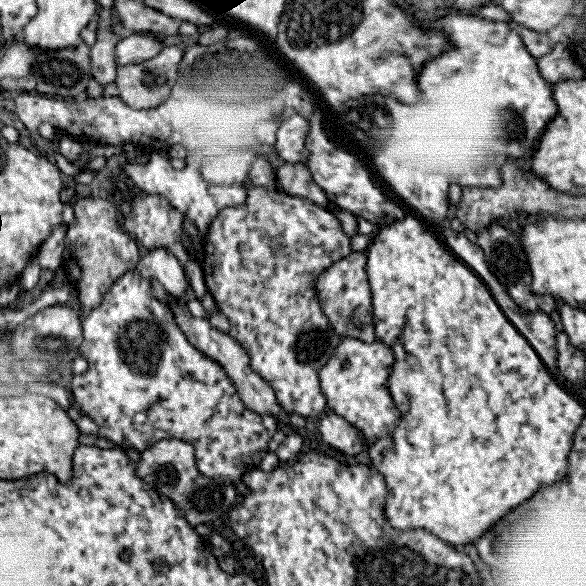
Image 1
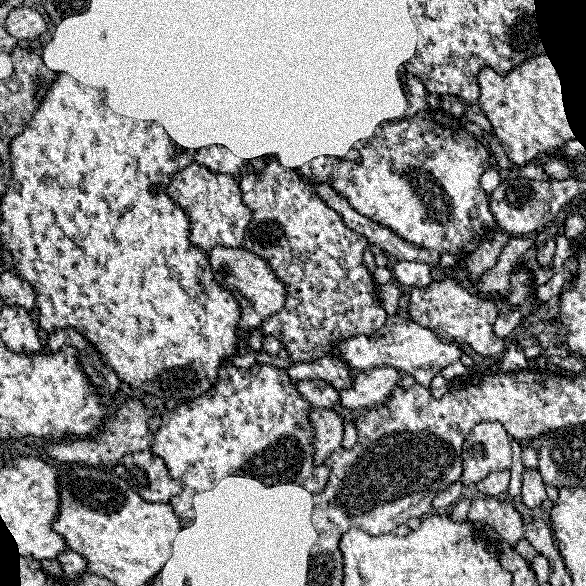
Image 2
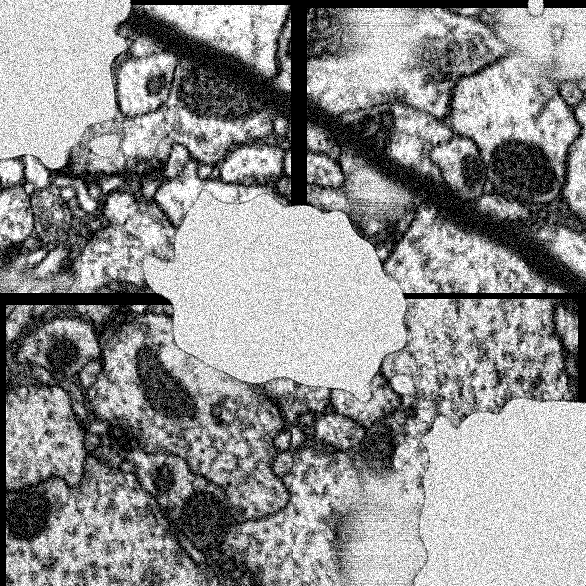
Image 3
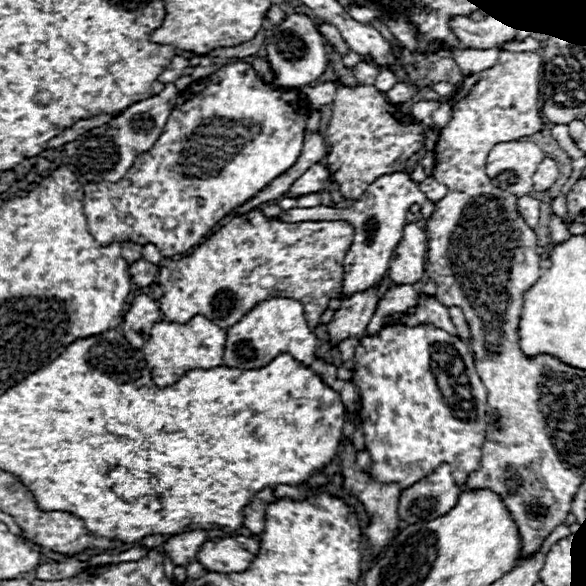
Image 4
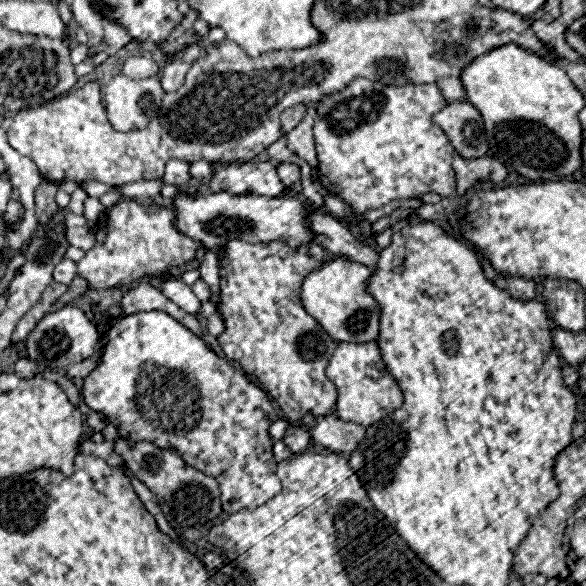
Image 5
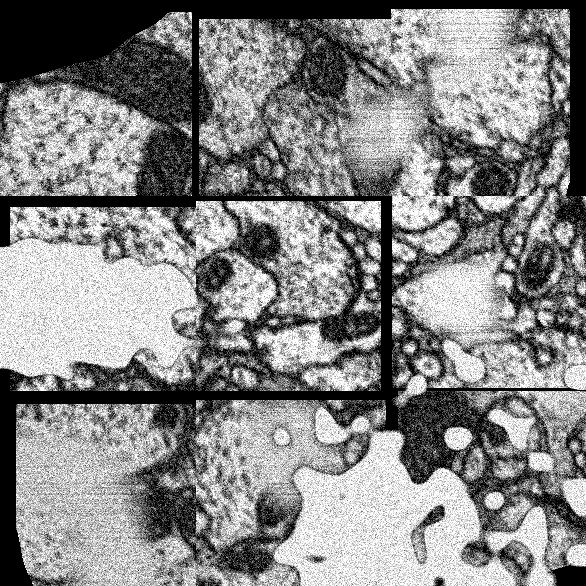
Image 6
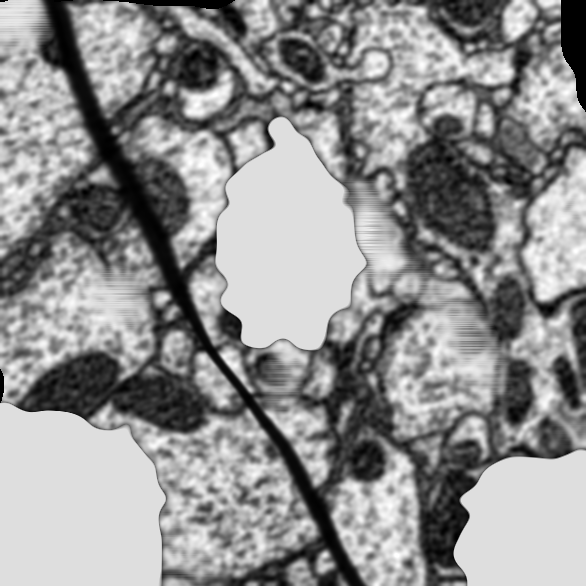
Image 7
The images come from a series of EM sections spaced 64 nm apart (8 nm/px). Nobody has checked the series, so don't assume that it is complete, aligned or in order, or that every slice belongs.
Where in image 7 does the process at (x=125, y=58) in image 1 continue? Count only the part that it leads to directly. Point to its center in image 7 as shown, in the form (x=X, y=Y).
(x=486, y=118)

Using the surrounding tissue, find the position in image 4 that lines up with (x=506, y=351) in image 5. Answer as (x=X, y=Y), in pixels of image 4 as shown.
(x=191, y=486)

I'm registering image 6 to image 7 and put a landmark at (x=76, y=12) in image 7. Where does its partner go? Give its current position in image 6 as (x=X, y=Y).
(x=539, y=72)

